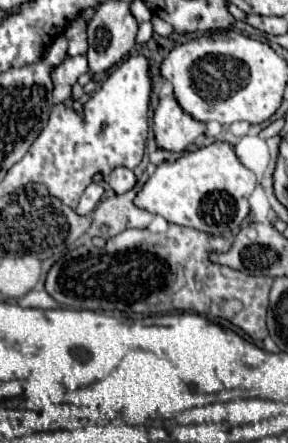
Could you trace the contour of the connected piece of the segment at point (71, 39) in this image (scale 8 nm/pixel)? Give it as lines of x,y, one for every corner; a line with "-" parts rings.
77,17
73,23
69,23
69,27
63,33
68,40
67,54
71,57
75,55
85,55
87,51
87,23
83,21
83,17

